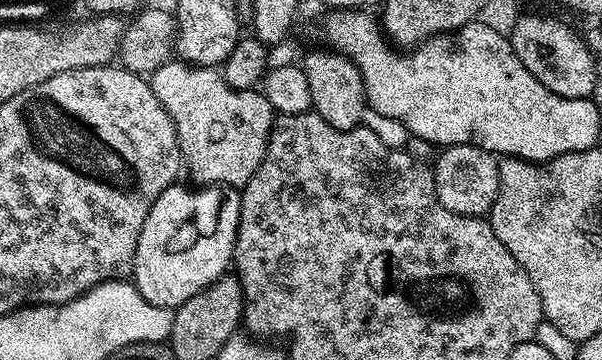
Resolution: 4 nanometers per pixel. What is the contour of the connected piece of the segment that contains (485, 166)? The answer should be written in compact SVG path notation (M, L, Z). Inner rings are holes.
M473 144L447 145L441 152L432 166L439 204L459 216L487 215L497 200L500 185L500 163L496 154Z

